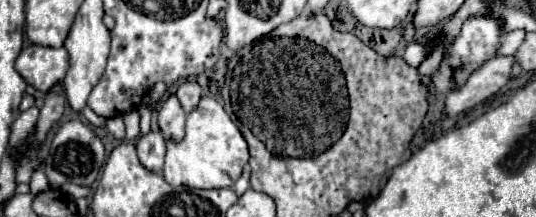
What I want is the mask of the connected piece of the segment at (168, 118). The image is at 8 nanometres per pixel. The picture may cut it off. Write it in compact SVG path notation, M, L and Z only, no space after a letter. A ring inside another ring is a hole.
M171 95L159 109L159 127L165 141L181 141L185 133L185 117L187 115L181 109L181 103L175 95Z

